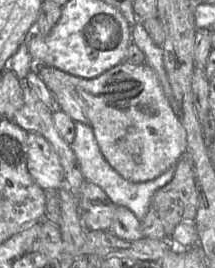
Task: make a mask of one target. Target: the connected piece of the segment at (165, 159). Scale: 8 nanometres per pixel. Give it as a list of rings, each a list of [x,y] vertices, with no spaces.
[[[123,61],[95,78],[73,76],[47,65],[36,65],[33,72],[37,72],[42,81],[43,78],[56,78],[79,94],[86,105],[90,126],[103,156],[125,179],[135,183],[153,180],[171,167],[175,167],[184,157],[186,148],[184,126],[163,91],[157,74],[147,63],[132,65]]]

